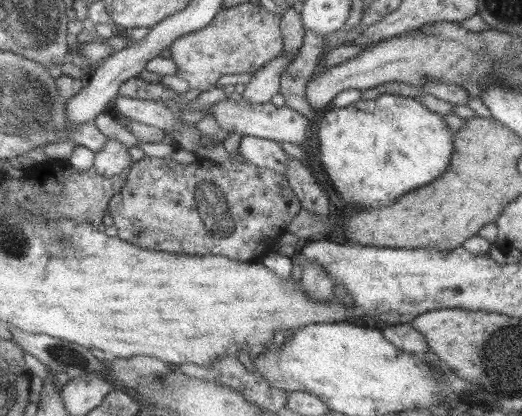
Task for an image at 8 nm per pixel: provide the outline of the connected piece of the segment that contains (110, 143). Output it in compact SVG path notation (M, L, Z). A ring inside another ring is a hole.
M106 137L100 151L94 151L93 167L102 177L120 175L131 163L128 148L120 141L110 137Z

